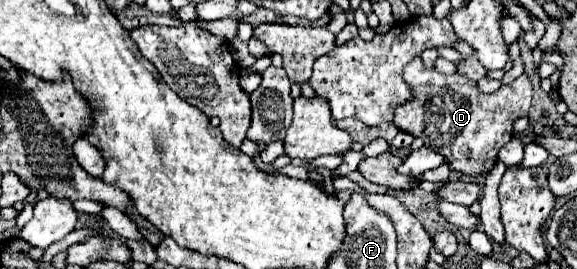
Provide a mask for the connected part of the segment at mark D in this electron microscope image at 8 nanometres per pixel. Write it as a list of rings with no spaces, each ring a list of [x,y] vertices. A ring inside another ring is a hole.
[[[416,58],[416,62],[410,62],[404,68],[404,78],[408,80],[410,86],[414,86],[414,100],[402,104],[396,110],[396,118],[394,124],[400,130],[410,132],[416,138],[422,138],[426,146],[434,148],[434,152],[438,152],[440,156],[446,158],[446,162],[462,172],[462,174],[486,174],[498,158],[498,150],[514,136],[512,124],[516,118],[520,116],[528,116],[528,108],[530,108],[530,100],[532,100],[532,82],[528,74],[520,74],[514,82],[500,86],[496,92],[480,92],[478,84],[470,78],[466,78],[464,74],[440,74],[436,70],[426,70],[422,64],[422,58]]]

